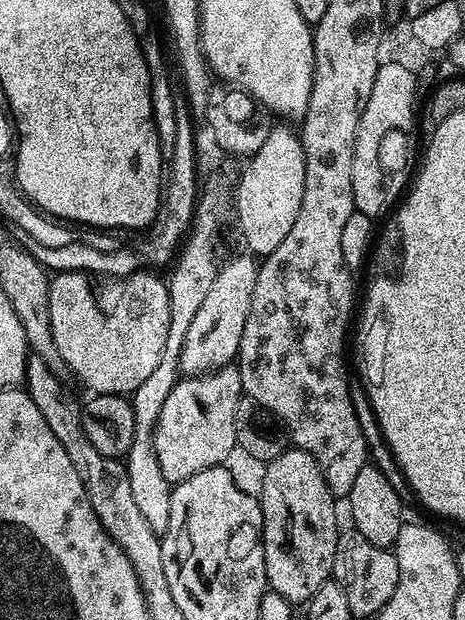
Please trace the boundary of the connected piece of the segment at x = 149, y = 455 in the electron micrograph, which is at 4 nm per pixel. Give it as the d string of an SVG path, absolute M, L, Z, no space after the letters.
M214 171L210 176L205 176L204 182L200 187L197 204L194 208L194 221L190 224L190 230L169 268L168 282L168 341L164 341L164 353L160 353L160 362L156 369L152 369L152 374L140 384L139 387L129 396L132 405L132 417L134 418L134 440L126 451L124 462L128 469L128 482L132 488L132 494L136 500L136 506L140 508L140 513L148 520L148 525L159 533L165 533L168 529L168 521L172 517L172 497L170 496L172 485L164 477L164 469L160 469L160 461L156 461L156 449L154 448L154 430L156 421L160 417L160 409L164 409L164 400L168 393L177 385L180 378L180 349L184 345L184 337L188 337L188 328L191 327L196 313L200 310L200 304L209 293L212 281L216 281L216 273L220 266L218 259L218 242L222 239L222 230L226 227L226 218L232 215L232 179L229 179L222 171Z

